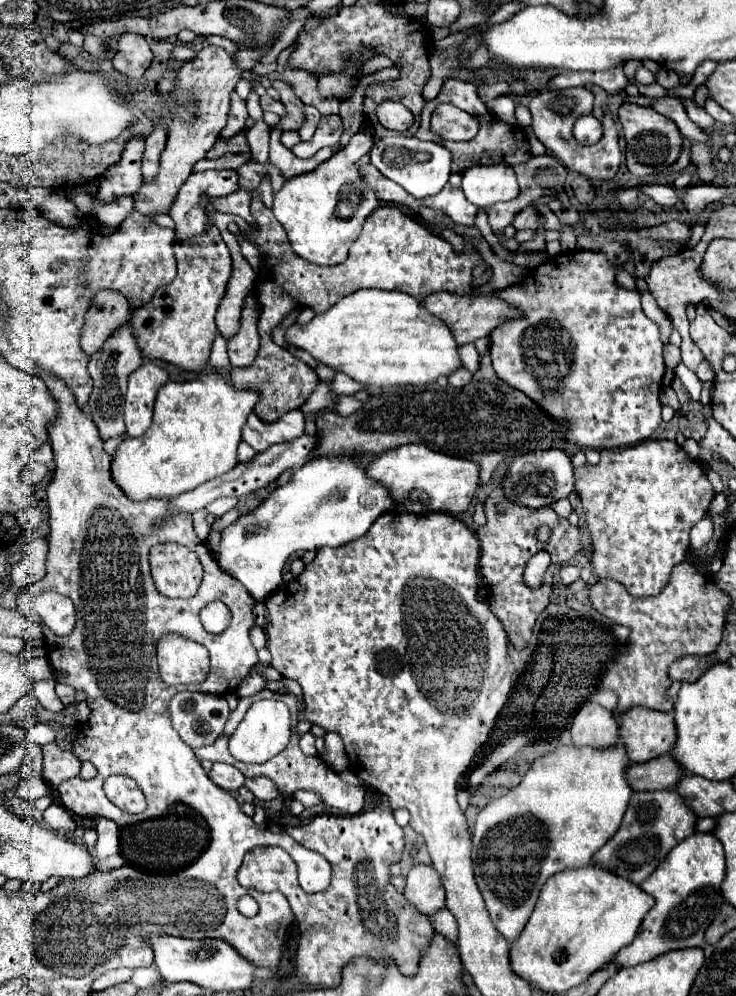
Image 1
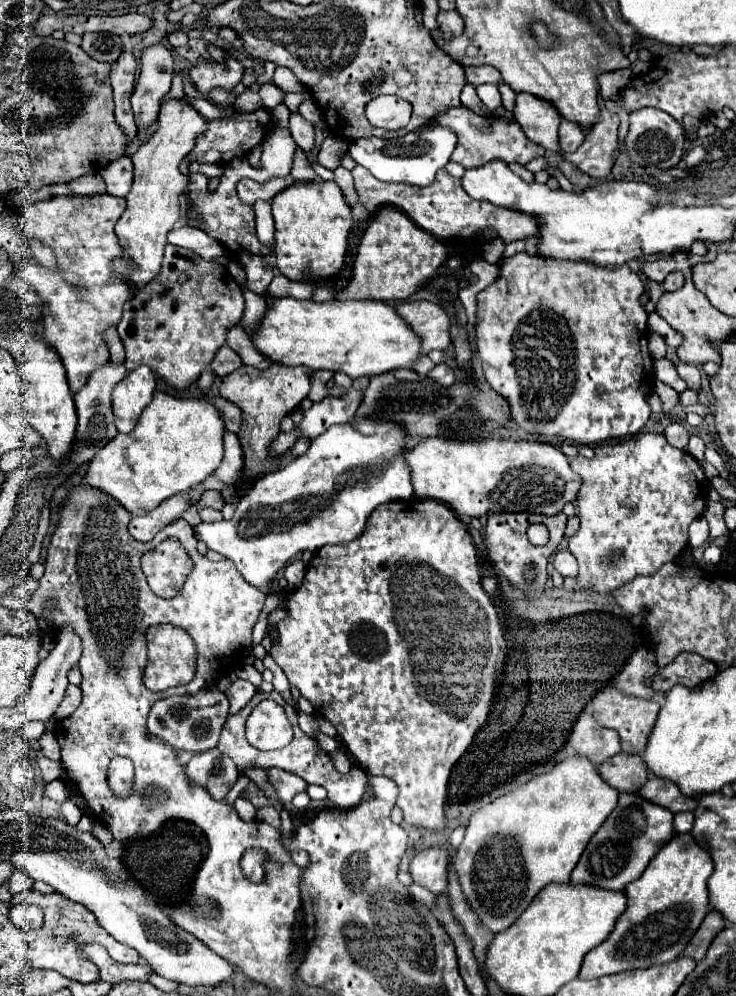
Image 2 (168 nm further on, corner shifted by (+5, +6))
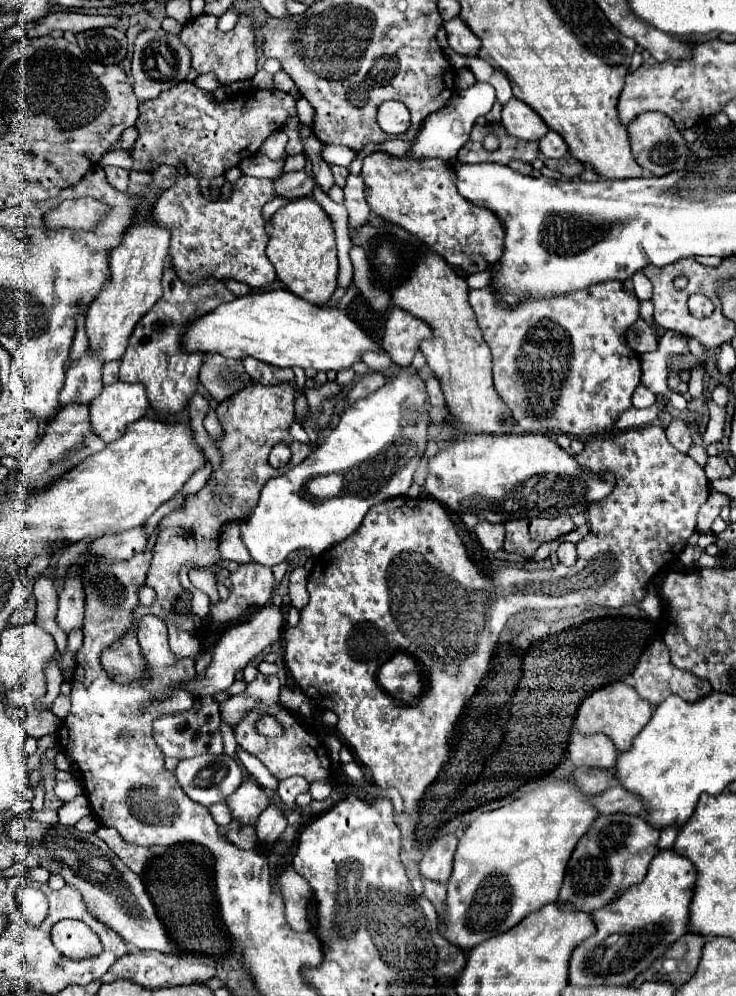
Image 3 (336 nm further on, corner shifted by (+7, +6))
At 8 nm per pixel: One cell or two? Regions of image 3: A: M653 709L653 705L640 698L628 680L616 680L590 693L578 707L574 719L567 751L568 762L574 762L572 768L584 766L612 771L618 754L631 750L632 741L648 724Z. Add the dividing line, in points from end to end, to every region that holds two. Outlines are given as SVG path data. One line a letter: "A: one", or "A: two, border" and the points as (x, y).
A: two, border (572, 733), (579, 732), (585, 735), (603, 733), (619, 752)

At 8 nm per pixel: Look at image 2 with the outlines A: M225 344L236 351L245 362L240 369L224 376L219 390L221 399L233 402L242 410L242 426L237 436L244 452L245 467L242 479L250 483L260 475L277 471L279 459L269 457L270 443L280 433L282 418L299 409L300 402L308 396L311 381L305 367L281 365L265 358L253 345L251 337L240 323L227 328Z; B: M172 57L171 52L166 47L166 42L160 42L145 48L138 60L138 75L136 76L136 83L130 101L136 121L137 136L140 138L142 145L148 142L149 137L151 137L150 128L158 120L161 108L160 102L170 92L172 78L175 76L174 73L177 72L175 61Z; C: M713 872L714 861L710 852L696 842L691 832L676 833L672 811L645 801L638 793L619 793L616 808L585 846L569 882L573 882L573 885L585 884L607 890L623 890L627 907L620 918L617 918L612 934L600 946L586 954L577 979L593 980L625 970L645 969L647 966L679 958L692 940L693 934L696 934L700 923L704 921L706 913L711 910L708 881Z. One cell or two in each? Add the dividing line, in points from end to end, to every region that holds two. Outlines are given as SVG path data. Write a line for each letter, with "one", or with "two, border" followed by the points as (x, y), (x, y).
A: two, border (269, 361), (264, 368), (245, 365)
B: one
C: two, border (677, 833), (651, 858), (641, 874), (630, 881), (623, 889)

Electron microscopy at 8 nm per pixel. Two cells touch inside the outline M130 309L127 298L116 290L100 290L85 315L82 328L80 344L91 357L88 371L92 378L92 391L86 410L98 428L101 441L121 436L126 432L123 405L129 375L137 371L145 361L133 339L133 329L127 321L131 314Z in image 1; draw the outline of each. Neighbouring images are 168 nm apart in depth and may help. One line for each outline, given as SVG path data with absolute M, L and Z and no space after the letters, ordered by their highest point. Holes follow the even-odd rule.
M100 290L85 315L80 344L91 357L129 318L127 298L116 290Z
M128 321L115 331L113 337L105 341L98 352L91 355L88 371L92 378L92 391L86 410L98 428L98 437L101 438L101 441L121 436L126 432L123 405L129 375L137 371L144 361L135 339L133 339L133 329L130 328Z

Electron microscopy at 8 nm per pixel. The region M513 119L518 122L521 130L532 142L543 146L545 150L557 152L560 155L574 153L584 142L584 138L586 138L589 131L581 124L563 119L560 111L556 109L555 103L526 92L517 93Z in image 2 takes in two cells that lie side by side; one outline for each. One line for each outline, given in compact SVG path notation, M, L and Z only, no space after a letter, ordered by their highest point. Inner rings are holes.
M526 92L517 93L513 119L524 134L545 150L562 154L559 127L563 120L555 103Z
M563 119L559 127L559 141L562 154L572 154L586 138L589 129L581 124Z

